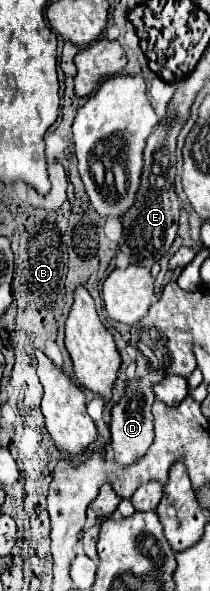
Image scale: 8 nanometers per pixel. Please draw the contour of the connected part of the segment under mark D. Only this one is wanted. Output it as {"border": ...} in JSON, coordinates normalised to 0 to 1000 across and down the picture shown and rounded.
{"border":[[[624,638],[605,641],[605,655],[595,655],[595,668],[538,685],[529,695],[529,756],[548,763],[548,780],[576,787],[624,787],[643,780],[662,780],[700,760],[719,756],[729,746],[729,699],[719,689],[738,682],[738,668],[729,668],[729,651],[662,641],[662,638]]]}

